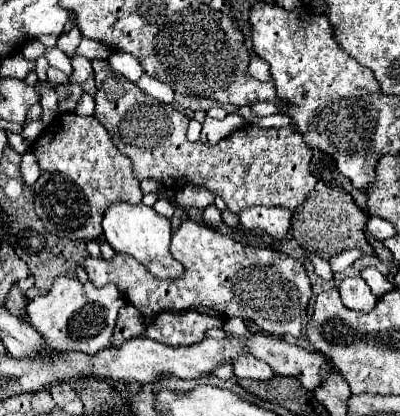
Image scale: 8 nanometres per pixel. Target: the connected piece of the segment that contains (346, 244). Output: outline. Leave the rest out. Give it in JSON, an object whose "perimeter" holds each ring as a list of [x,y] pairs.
{"perimeter":[[[319,181],[315,189],[305,197],[301,207],[293,211],[291,235],[303,251],[315,253],[321,259],[331,259],[333,255],[355,247],[363,249],[365,255],[373,255],[373,247],[367,243],[363,233],[363,225],[367,223],[367,219],[369,215],[355,205],[353,197],[347,191]]]}

